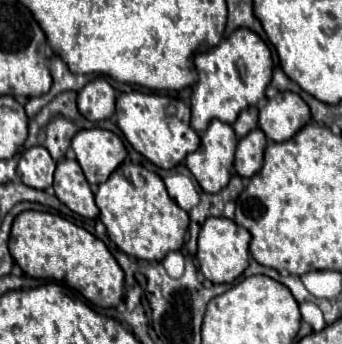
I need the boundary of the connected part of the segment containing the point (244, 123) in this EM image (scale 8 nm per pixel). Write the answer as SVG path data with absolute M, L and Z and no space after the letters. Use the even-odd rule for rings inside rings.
M249 107L247 111L241 111L239 119L233 123L233 131L237 133L237 137L247 135L255 127L257 127L257 107Z

